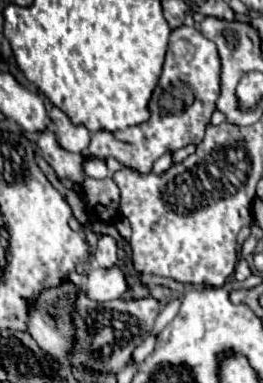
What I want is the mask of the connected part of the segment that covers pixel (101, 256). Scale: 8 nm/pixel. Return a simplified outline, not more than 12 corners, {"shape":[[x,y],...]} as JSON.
{"shape":[[110,236],[98,240],[94,254],[100,268],[112,268],[118,262],[116,242]]}

